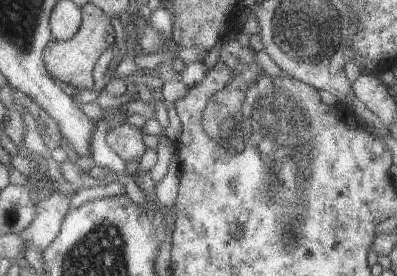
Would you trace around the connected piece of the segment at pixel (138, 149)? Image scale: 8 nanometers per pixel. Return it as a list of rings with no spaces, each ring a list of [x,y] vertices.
[[[122,122],[107,132],[105,140],[108,148],[124,163],[133,163],[142,158],[147,147],[142,135],[140,129]]]

